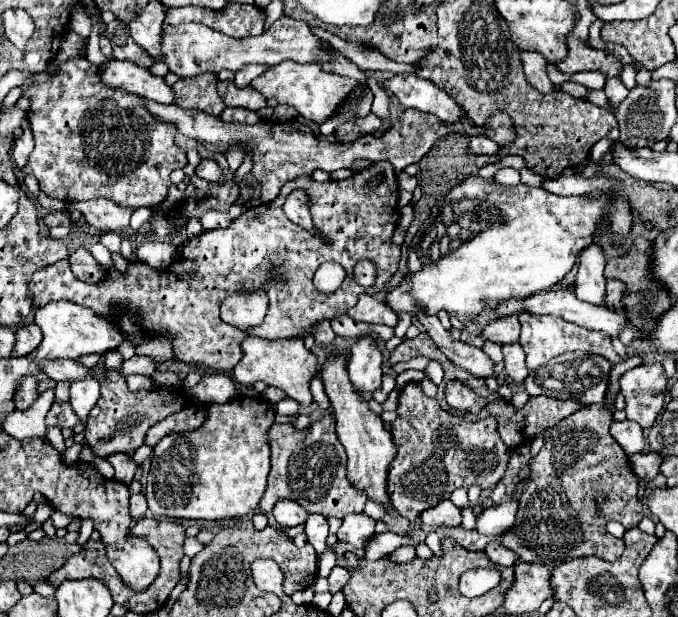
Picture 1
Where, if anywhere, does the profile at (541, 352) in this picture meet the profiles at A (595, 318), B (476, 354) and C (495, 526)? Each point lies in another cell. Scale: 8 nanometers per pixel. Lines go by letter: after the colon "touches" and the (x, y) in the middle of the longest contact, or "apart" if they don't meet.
A: touches (568, 321)
B: apart
C: apart

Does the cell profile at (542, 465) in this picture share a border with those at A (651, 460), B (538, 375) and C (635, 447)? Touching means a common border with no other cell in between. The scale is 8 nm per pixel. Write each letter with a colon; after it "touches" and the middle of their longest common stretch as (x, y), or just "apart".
A: touches (632, 468)
B: touches (606, 389)
C: touches (616, 440)

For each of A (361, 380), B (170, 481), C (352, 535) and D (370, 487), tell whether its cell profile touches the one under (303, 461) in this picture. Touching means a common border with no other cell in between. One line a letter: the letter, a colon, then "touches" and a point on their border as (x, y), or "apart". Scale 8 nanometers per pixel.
A: apart
B: touches (270, 463)
C: touches (352, 513)
D: touches (346, 456)

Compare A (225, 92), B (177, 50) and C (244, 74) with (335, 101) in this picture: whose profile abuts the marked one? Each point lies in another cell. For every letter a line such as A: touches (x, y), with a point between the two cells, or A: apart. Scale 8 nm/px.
A: touches (259, 91)
B: touches (295, 62)
C: touches (259, 75)

